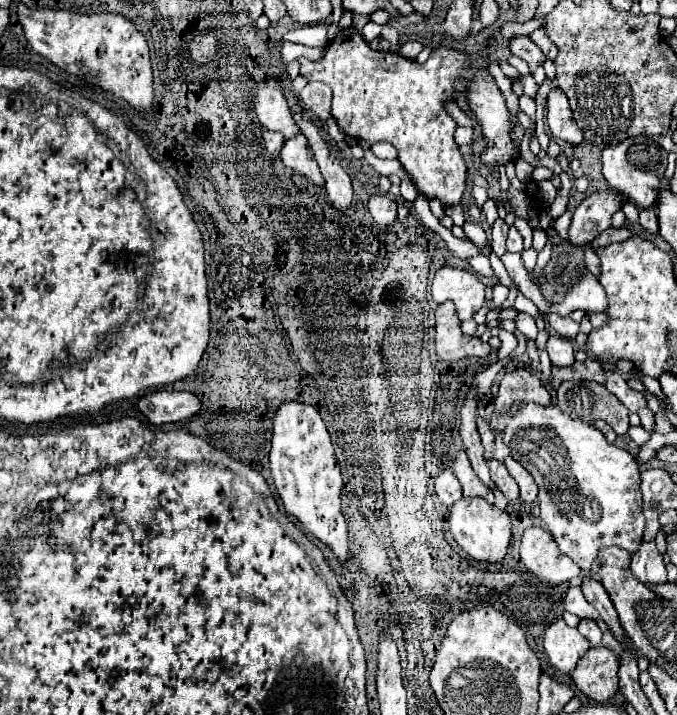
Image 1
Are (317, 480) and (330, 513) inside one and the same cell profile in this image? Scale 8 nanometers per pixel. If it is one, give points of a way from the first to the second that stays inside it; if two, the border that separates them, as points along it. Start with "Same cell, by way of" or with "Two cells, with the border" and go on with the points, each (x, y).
Same cell, by way of (318, 497)

